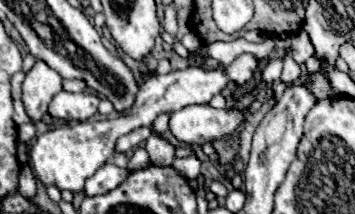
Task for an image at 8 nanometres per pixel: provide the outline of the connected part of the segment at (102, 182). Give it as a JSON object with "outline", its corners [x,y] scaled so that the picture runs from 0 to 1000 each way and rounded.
{"outline":[[[299,757],[259,832],[242,841],[237,907],[242,907],[242,916],[299,907],[299,897],[321,888],[332,860],[344,860],[355,822],[361,822],[361,794],[355,794],[355,785],[332,785],[327,766]]]}

